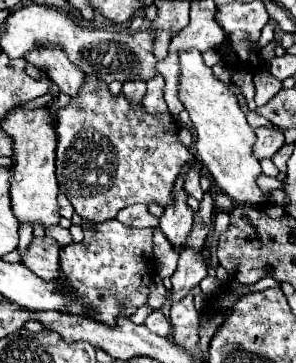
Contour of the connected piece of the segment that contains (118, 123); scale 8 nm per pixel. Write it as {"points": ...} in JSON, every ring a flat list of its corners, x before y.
{"points":[[86,79,82,95,72,99,64,109,58,111,58,147,56,147,56,177,60,191,70,199,76,213,88,221,106,221,116,213,134,203,158,203,166,207,170,203,170,191,176,175,190,161,190,151,176,139,176,125,170,113,150,115,144,107,130,107,126,99,114,97,104,83]]}

